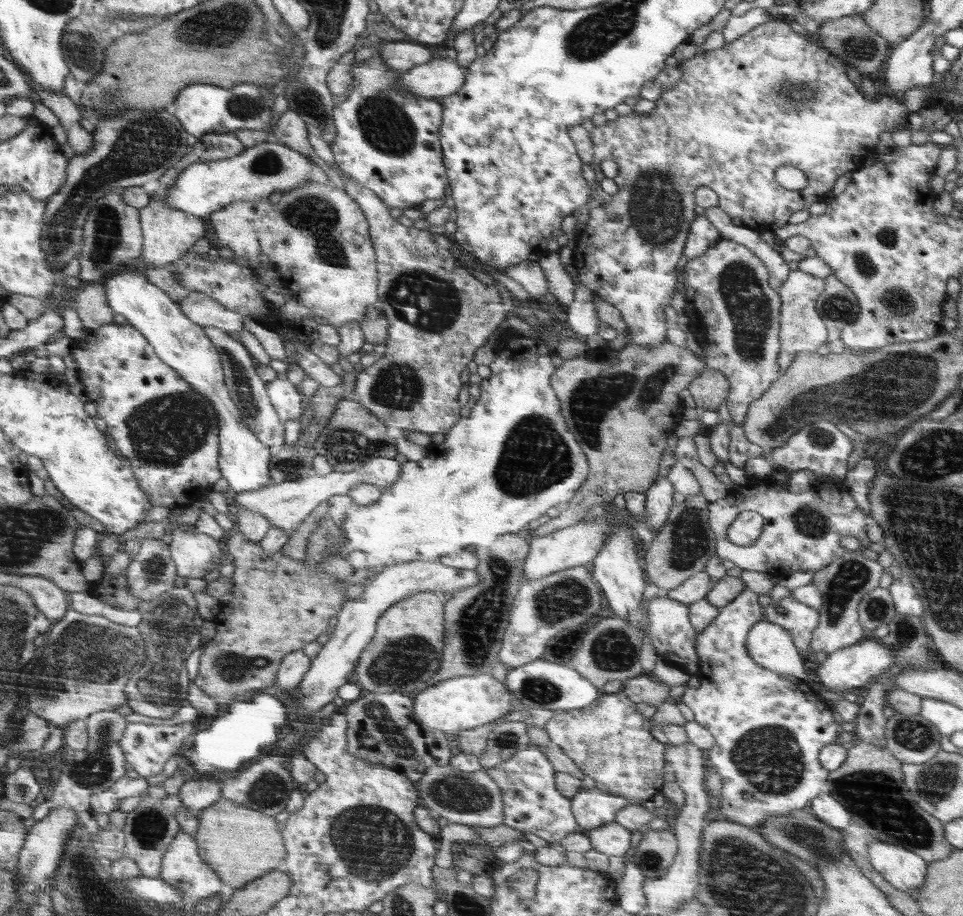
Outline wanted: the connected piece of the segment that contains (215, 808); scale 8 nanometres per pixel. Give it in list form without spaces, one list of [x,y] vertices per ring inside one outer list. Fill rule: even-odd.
[[[222,799],[198,814],[199,829],[195,834],[198,854],[214,872],[233,889],[242,888],[250,881],[282,868],[288,856],[285,839],[280,836],[274,817],[250,807]]]

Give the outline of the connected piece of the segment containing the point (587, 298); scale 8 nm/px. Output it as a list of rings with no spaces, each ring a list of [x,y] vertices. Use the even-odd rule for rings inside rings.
[[[581,282],[575,286],[574,298],[564,310],[567,314],[566,327],[571,328],[577,337],[597,335],[601,320],[599,319],[594,301],[593,292]]]

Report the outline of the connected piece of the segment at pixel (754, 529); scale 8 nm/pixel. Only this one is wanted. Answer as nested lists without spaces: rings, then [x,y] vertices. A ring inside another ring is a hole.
[[[745,510],[727,528],[728,540],[738,546],[752,546],[761,536],[764,525],[765,518],[759,512]]]

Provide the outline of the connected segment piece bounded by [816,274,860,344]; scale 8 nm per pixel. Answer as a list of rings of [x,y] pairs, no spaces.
[[[833,274],[824,278],[824,282],[825,287],[817,298],[816,306],[827,328],[827,341],[831,344],[840,339],[847,324],[858,318],[860,306],[852,290]]]

